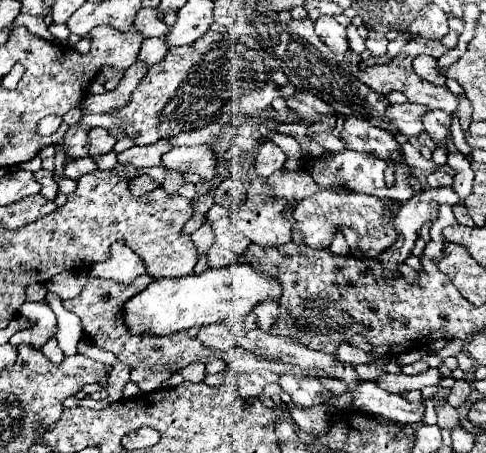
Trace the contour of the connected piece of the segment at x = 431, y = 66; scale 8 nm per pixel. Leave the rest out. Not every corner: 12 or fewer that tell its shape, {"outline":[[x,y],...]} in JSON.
{"outline":[[417,57],[413,69],[423,79],[443,85],[445,75],[437,71],[437,59]]}

